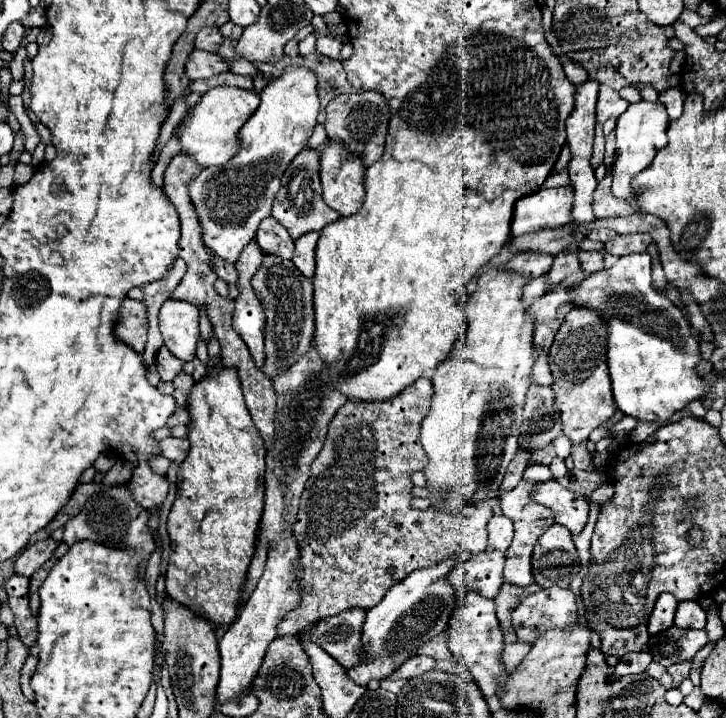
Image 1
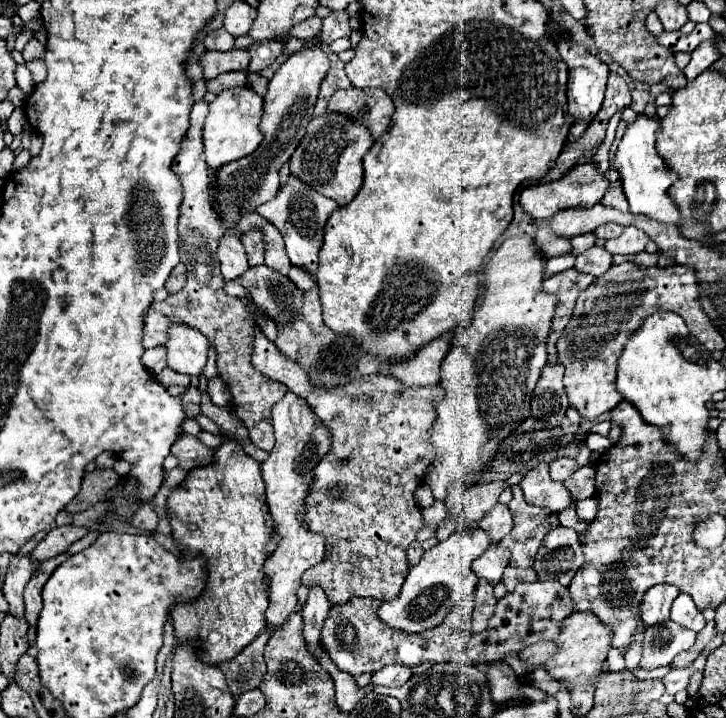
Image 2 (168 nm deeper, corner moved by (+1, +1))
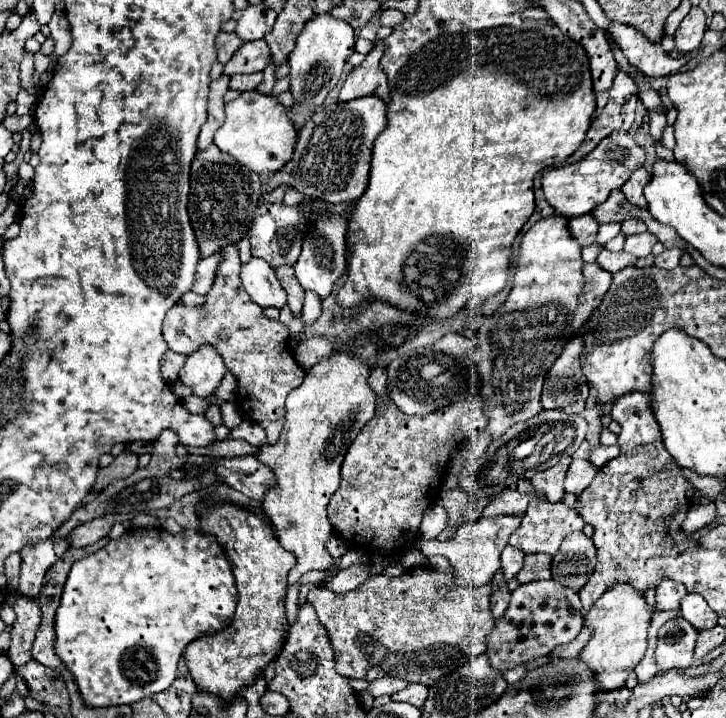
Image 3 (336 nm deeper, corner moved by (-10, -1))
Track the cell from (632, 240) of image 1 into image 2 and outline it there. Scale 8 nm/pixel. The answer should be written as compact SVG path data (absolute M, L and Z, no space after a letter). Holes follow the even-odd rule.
M628 226L628 228L624 228L624 232L618 238L606 240L606 250L610 254L638 254L644 250L648 240L650 238L642 230Z

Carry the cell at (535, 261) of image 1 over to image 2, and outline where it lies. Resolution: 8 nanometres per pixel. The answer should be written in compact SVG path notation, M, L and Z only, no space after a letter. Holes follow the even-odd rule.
M538 226L536 246L546 258L562 256L562 254L568 254L572 250L572 242L570 240L564 240L564 236L556 236L552 232L552 228L544 228L544 226Z

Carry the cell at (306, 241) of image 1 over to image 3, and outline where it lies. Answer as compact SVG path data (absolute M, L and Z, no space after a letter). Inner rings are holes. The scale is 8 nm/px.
M305 290L305 304L303 304L303 320L305 320L305 324L317 320L319 314L321 314L319 296L313 290Z

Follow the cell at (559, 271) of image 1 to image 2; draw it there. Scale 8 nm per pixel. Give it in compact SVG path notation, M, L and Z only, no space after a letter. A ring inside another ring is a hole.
M590 232L590 234L580 234L580 236L574 236L572 238L572 254L576 252L576 256L580 254L580 252L586 252L588 248L592 248L596 244L596 236Z

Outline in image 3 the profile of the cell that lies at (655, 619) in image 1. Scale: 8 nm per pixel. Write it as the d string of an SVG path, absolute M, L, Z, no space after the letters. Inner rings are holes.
M663 580L659 586L657 586L657 610L663 612L663 610L679 610L679 604L681 604L681 598L687 594L685 586L679 584L679 582L673 582L673 580Z

